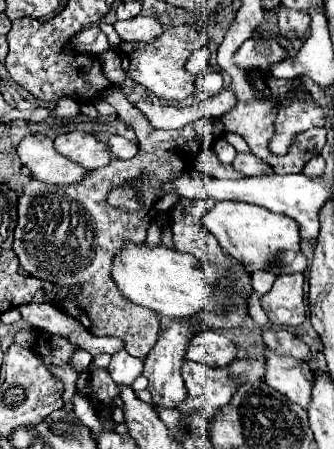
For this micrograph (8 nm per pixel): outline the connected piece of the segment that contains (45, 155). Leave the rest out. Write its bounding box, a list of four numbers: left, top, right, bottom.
[17,135,85,185]

